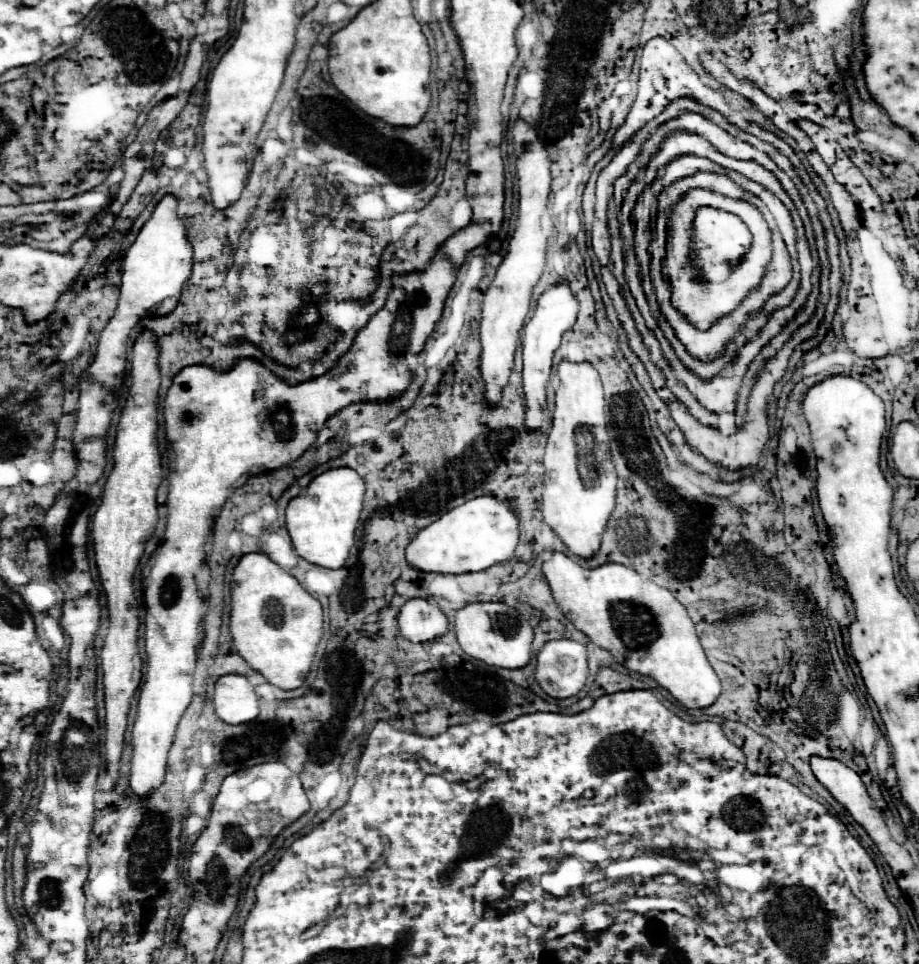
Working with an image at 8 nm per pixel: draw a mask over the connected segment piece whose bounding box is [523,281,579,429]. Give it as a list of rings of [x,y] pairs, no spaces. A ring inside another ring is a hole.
[[[553,283],[545,293],[541,293],[535,313],[531,321],[523,329],[523,389],[525,389],[525,425],[529,429],[539,429],[547,421],[547,409],[545,409],[545,385],[551,375],[551,359],[555,351],[561,345],[563,333],[573,329],[579,313],[579,301],[575,293],[571,291],[569,283]]]

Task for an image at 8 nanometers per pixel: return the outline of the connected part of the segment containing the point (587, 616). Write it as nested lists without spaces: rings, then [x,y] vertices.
[[[551,553],[543,563],[543,573],[563,615],[595,645],[609,651],[617,663],[625,665],[629,671],[655,679],[687,709],[705,709],[717,701],[721,693],[721,681],[705,657],[705,651],[695,633],[695,623],[669,589],[641,579],[637,571],[619,563],[607,563],[597,569],[583,569],[565,553]]]

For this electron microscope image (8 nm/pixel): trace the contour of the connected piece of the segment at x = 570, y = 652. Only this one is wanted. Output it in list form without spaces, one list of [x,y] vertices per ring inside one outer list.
[[[547,641],[537,655],[535,679],[549,697],[565,699],[577,695],[587,675],[587,649],[577,641]]]

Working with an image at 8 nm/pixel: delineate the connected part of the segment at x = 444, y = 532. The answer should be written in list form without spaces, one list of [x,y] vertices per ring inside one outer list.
[[[481,495],[461,507],[441,515],[425,527],[407,547],[407,561],[419,571],[435,573],[469,573],[483,571],[497,563],[511,561],[519,543],[519,519],[513,509],[513,499]]]

